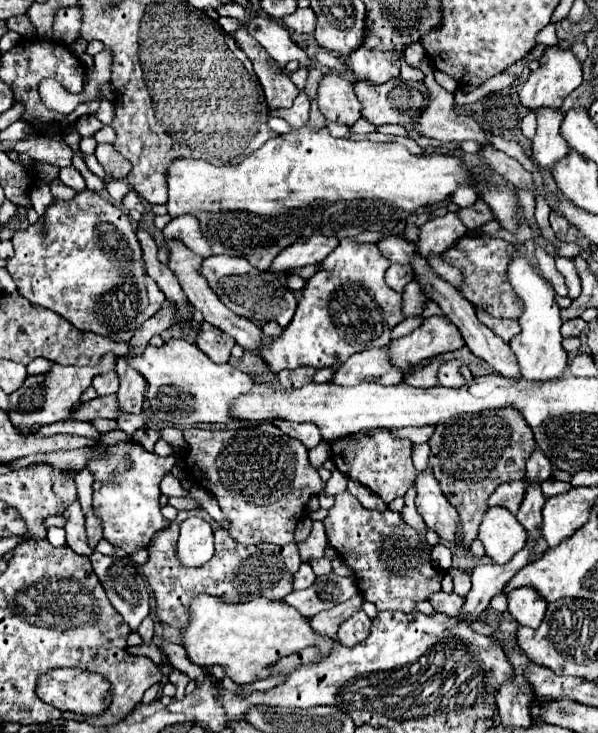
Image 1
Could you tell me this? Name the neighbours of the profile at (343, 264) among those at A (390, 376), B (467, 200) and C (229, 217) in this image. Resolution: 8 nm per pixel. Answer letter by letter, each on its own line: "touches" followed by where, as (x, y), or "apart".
A: touches (357, 352)
B: apart
C: touches (347, 238)

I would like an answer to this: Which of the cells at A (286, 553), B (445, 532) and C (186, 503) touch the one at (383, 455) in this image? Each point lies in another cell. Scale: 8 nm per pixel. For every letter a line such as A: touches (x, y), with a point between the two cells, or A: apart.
A: apart
B: touches (414, 478)
C: apart

